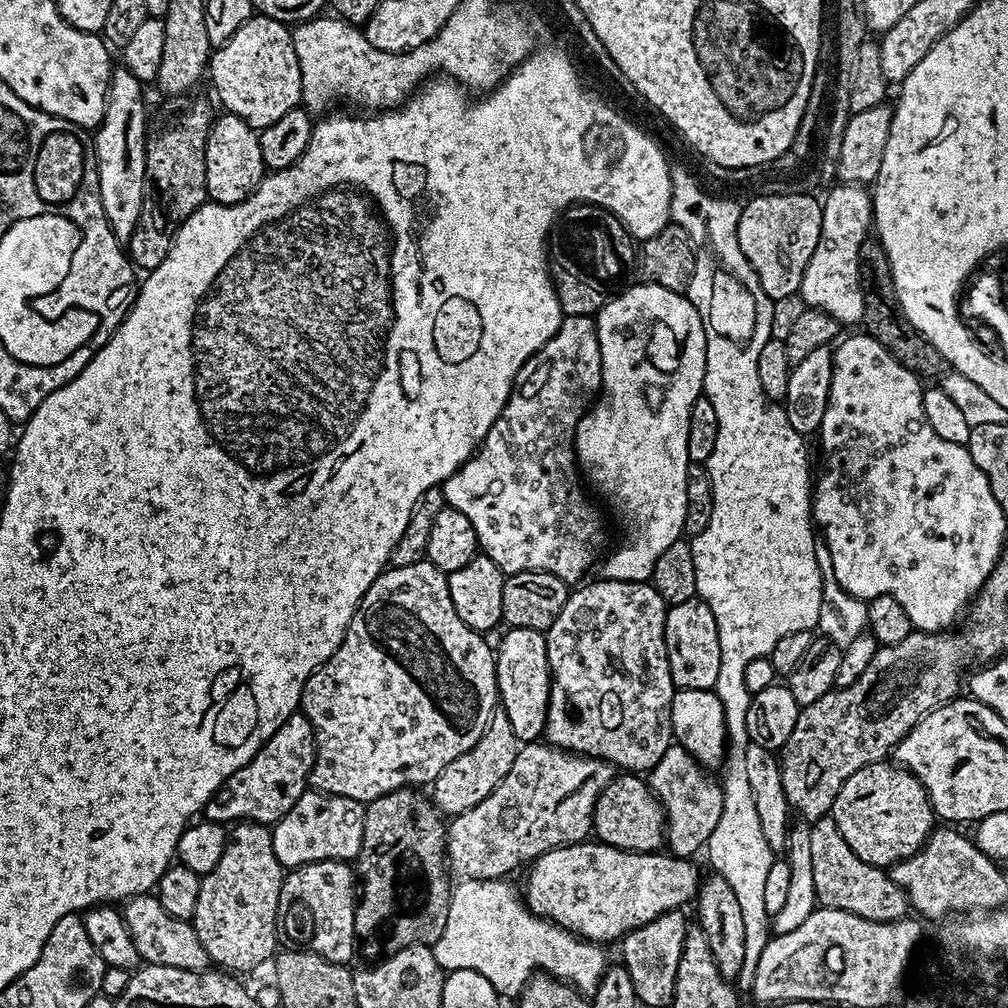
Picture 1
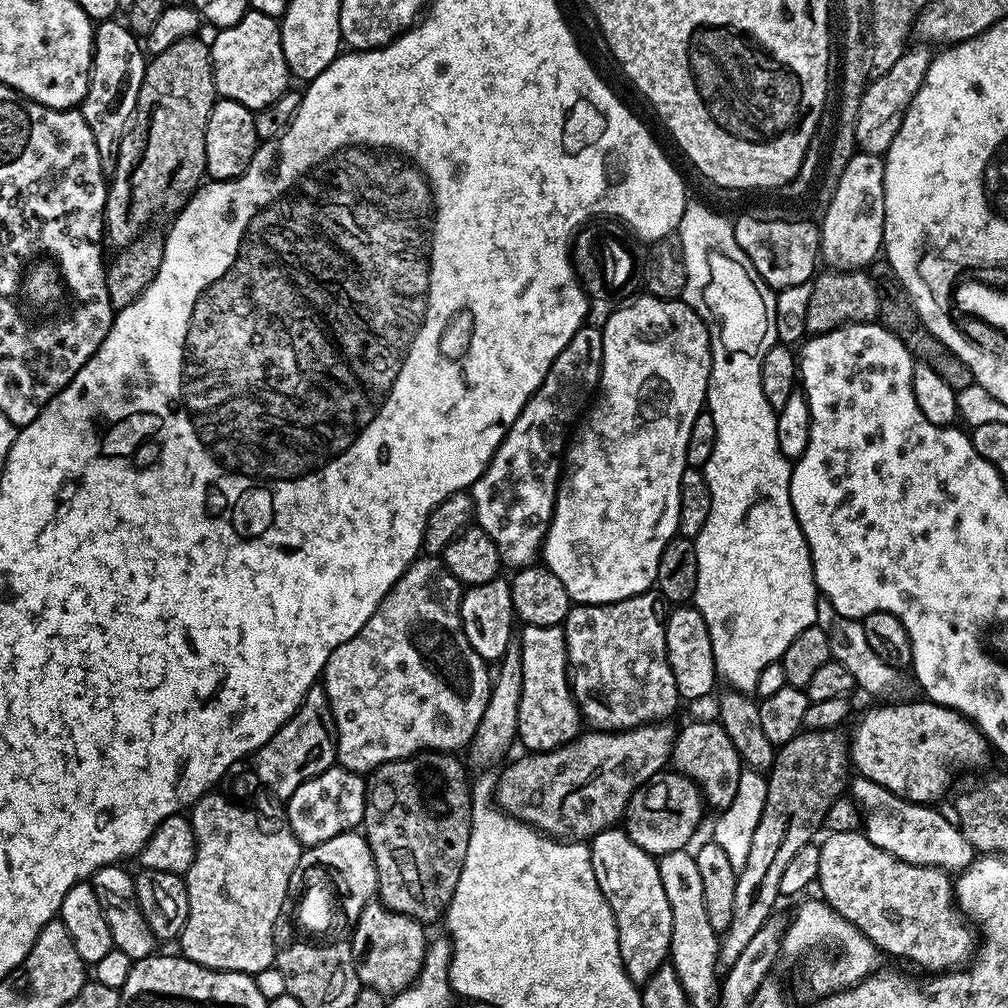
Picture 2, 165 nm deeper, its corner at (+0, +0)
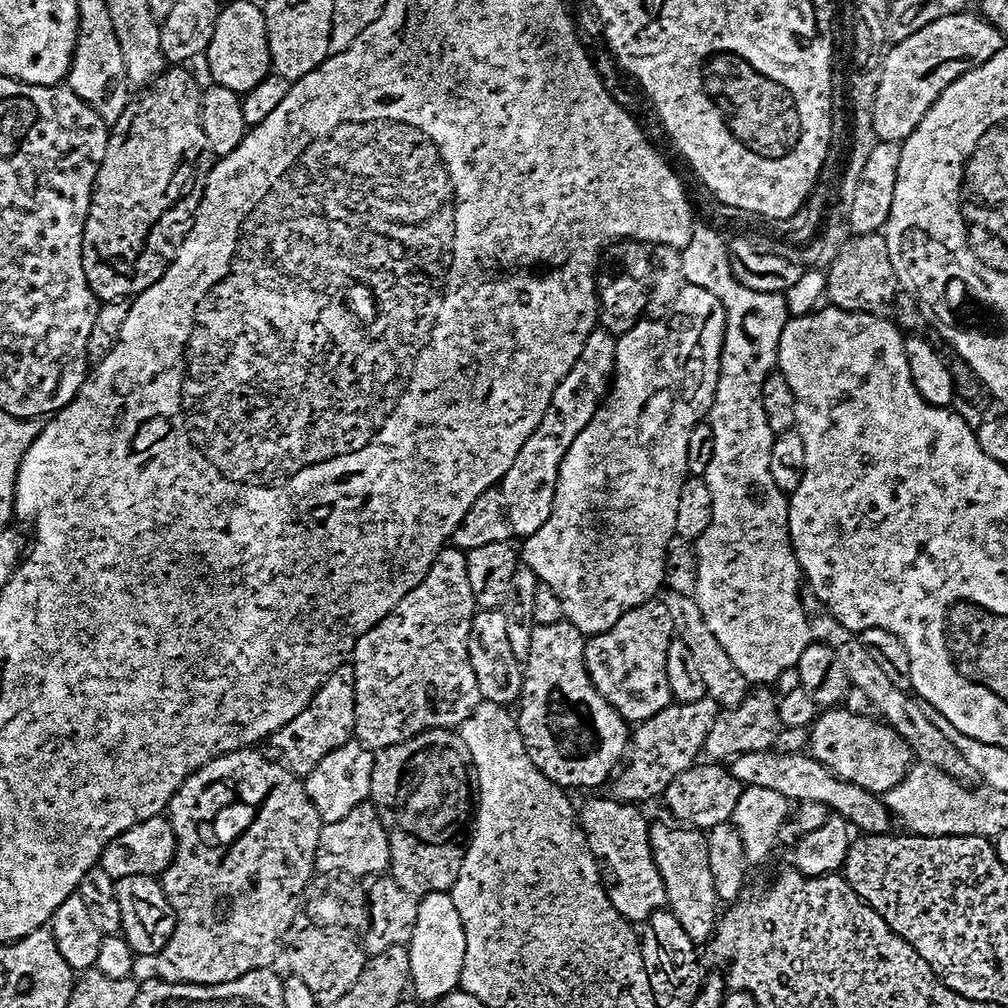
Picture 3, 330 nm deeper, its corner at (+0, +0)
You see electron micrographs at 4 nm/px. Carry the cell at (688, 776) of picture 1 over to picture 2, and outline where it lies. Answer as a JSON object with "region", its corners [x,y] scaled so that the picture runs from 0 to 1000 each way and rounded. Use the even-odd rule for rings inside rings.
{"region":[[[709,713],[690,714],[679,723],[676,721],[671,727],[665,758],[670,765],[684,770],[692,779],[703,803],[716,804],[728,796],[736,755],[732,744],[728,744],[728,736],[724,736],[724,728],[720,728],[718,721]]]}

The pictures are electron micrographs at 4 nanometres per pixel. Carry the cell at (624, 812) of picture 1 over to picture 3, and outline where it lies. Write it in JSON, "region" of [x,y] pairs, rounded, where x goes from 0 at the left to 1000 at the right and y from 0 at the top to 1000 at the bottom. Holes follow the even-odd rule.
{"region":[[[691,756],[686,762],[677,764],[665,780],[661,780],[657,797],[663,801],[668,814],[684,821],[701,823],[713,817],[723,816],[728,808],[728,800],[732,800],[732,792],[738,787],[739,779],[728,772],[728,768],[714,756]]]}

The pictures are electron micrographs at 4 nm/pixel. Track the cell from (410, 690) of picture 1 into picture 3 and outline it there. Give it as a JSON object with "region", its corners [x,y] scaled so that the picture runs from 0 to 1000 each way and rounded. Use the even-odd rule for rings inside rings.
{"region":[[[441,542],[437,545],[433,557],[423,565],[423,573],[404,587],[363,629],[353,634],[347,648],[351,665],[351,730],[364,742],[376,744],[391,740],[428,722],[451,723],[468,710],[478,691],[470,673],[470,661],[466,661],[464,630],[468,624],[468,612],[474,604],[470,589],[466,589],[466,577],[462,573],[462,554],[457,545]]]}

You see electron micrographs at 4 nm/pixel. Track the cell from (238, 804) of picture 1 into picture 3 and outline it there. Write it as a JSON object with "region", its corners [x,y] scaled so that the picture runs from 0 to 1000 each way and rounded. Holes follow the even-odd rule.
{"region":[[[348,658],[336,659],[322,673],[313,688],[306,694],[299,706],[292,708],[288,716],[284,716],[268,731],[269,745],[273,747],[279,758],[296,771],[304,771],[327,744],[335,744],[343,735],[351,730],[351,665]]]}

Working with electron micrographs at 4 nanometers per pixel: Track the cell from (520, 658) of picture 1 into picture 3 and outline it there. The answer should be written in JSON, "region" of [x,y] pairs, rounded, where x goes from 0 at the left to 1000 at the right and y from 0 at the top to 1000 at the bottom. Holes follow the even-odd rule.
{"region":[[[562,614],[546,621],[534,619],[530,629],[526,629],[524,654],[518,659],[520,679],[516,682],[514,717],[522,748],[526,748],[526,756],[530,756],[530,760],[534,760],[542,772],[561,784],[591,782],[599,777],[602,779],[613,759],[620,753],[625,733],[624,715],[616,712],[613,704],[609,704],[609,700],[605,700],[605,696],[601,696],[601,692],[597,692],[597,688],[593,688],[585,677],[579,660],[580,634],[580,628],[572,625]]]}

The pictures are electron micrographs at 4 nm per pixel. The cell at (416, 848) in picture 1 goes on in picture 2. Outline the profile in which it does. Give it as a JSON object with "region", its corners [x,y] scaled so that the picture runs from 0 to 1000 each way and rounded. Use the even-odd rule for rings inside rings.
{"region":[[[422,744],[412,750],[388,754],[368,767],[361,787],[359,824],[375,859],[376,896],[422,919],[428,919],[436,909],[438,912],[443,906],[462,855],[462,839],[466,839],[468,783],[466,770],[464,774],[464,766],[454,751],[446,746]]]}

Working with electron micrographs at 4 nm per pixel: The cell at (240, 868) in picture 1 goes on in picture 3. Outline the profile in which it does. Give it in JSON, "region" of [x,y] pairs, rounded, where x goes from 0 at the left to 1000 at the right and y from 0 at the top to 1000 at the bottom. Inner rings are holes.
{"region":[[[253,741],[237,742],[231,746],[225,746],[219,750],[213,750],[204,760],[192,764],[177,780],[177,784],[169,792],[165,803],[165,809],[169,819],[173,823],[175,832],[175,846],[169,855],[169,859],[161,866],[163,886],[169,895],[169,899],[175,908],[173,927],[169,935],[153,950],[155,956],[154,967],[160,972],[168,972],[174,976],[219,976],[228,974],[248,962],[256,962],[273,957],[273,952],[280,940],[282,928],[288,923],[296,902],[300,897],[300,890],[311,872],[310,860],[315,857],[313,844],[317,838],[317,822],[319,814],[315,804],[312,804],[312,798],[302,783],[302,775],[292,769],[286,762],[278,757],[277,753],[269,749],[261,750],[254,746]]]}

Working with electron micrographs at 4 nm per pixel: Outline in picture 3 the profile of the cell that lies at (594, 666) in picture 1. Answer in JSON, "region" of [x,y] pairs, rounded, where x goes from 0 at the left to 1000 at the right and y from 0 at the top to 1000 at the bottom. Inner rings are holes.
{"region":[[[655,593],[638,595],[633,601],[621,605],[605,625],[588,627],[579,636],[579,660],[587,680],[613,704],[616,712],[624,716],[634,716],[653,708],[663,698],[668,697],[665,677],[661,673],[661,649],[667,640],[669,628],[665,608]]]}

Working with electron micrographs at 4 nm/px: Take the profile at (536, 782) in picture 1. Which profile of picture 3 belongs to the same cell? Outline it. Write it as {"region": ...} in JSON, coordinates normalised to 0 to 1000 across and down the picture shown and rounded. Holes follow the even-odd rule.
{"region":[[[700,688],[692,692],[692,696],[663,698],[653,704],[653,708],[634,715],[626,723],[621,753],[613,769],[606,775],[606,793],[618,794],[620,798],[631,798],[635,794],[647,794],[650,790],[651,793],[658,791],[661,780],[665,780],[665,776],[669,776],[669,772],[673,772],[677,764],[691,757],[692,751],[698,745],[700,728],[715,705],[714,699],[709,698]]]}

